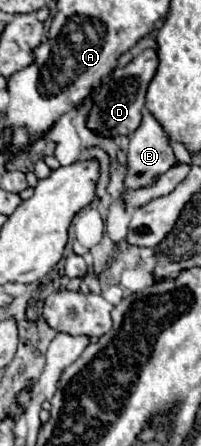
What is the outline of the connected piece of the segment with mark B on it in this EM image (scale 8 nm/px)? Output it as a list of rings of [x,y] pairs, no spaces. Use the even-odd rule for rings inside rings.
[[[145,109],[141,125],[133,131],[129,141],[125,189],[135,191],[153,187],[173,165],[175,157],[167,135],[155,117]]]

